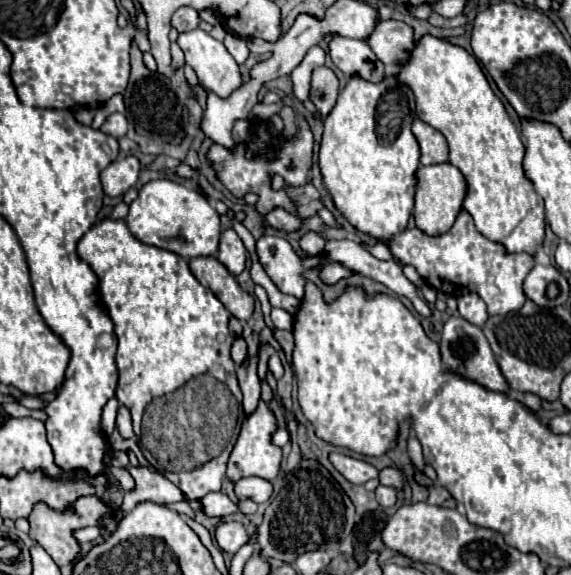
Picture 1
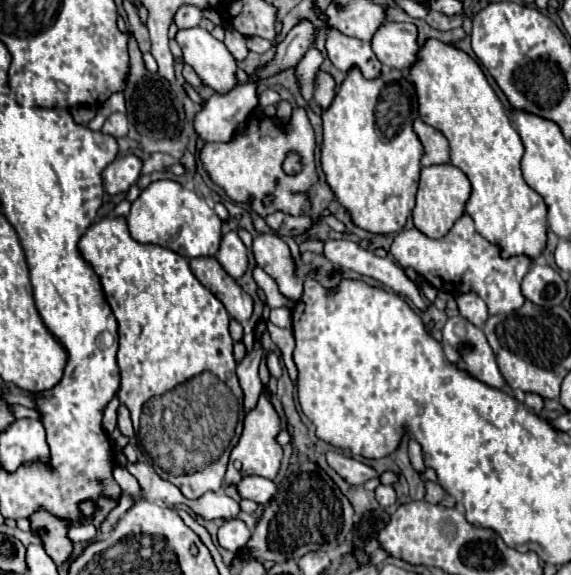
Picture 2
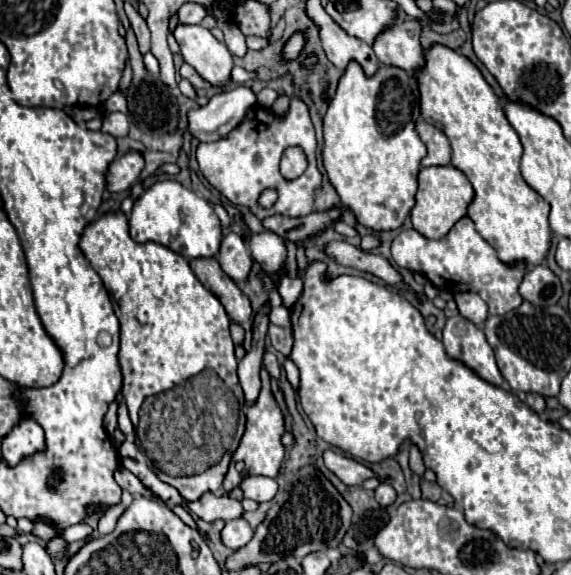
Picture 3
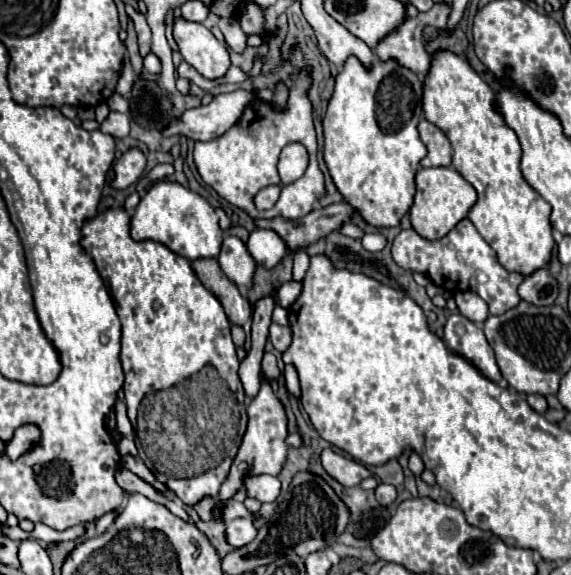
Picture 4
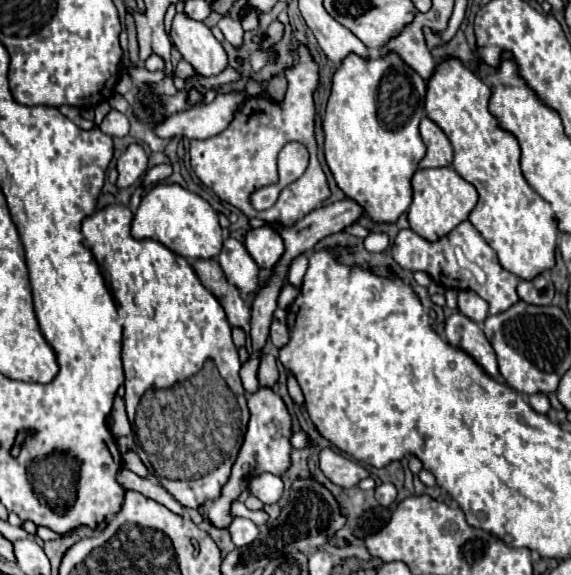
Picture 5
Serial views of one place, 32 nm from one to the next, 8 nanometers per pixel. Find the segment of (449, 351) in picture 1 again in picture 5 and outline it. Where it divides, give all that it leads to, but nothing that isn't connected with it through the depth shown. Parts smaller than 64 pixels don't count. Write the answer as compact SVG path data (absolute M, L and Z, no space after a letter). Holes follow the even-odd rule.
M460 312L450 314L450 318L446 320L446 340L466 350L492 378L498 378L494 348L490 346L488 338L476 322L472 322Z

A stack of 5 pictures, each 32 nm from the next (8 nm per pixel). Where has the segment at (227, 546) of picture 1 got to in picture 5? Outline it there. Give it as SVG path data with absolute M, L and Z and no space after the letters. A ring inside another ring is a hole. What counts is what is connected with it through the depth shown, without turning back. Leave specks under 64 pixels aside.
M234 518L230 528L228 528L228 532L230 532L232 542L236 546L248 546L250 542L256 540L258 526L252 520L248 520L248 518Z

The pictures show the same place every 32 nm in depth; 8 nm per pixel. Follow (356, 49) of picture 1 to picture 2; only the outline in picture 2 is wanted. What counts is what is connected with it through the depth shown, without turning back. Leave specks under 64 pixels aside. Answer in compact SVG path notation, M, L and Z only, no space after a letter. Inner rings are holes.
M326 26L326 52L330 62L342 70L348 72L352 66L358 66L366 78L376 78L380 74L380 60L372 52L368 42L362 42L358 38L348 38L340 30Z

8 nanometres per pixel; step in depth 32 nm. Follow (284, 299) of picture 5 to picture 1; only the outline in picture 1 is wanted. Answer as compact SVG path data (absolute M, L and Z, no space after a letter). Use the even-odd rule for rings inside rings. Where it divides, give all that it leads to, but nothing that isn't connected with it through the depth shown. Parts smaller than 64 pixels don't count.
M264 234L256 240L256 256L278 290L290 296L302 296L306 284L302 272L322 264L320 258L302 260L298 254L294 254L292 246L282 236L274 234Z

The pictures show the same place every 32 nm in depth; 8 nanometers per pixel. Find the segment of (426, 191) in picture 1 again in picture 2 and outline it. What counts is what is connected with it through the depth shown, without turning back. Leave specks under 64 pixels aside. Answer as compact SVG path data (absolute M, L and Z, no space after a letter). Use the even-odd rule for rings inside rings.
M440 164L440 166L422 168L418 194L416 194L416 206L412 210L414 226L428 238L442 238L454 226L454 222L464 214L464 206L468 198L470 198L470 182L466 174L458 170L456 166Z

